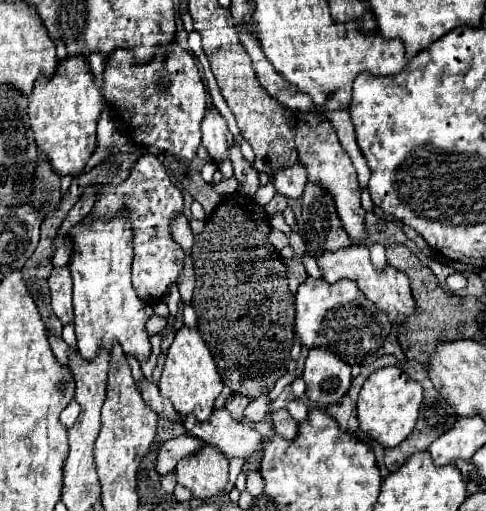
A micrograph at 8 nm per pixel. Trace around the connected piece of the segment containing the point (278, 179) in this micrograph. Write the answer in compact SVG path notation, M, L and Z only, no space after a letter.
M295 163L291 167L283 167L283 171L279 171L273 177L273 185L277 189L277 193L289 197L289 199L299 199L303 195L307 183L307 173L303 171L303 165Z

